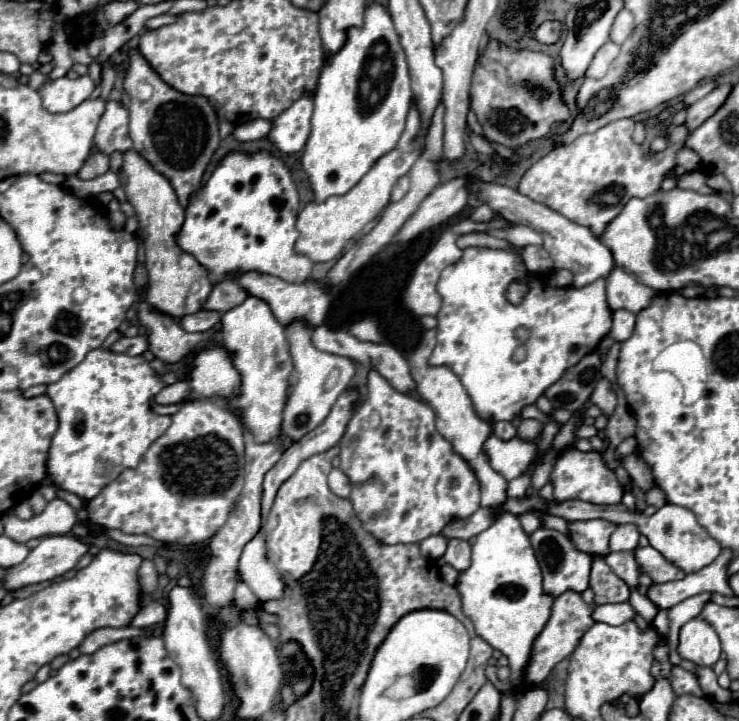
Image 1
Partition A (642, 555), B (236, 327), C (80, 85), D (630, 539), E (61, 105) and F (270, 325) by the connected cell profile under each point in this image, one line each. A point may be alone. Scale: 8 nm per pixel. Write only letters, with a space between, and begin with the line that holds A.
A
B F
C E
D

